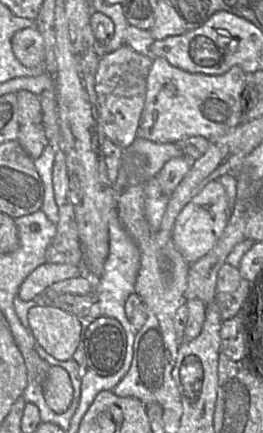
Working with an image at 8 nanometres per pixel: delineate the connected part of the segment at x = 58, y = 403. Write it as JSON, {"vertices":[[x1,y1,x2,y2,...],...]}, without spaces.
{"vertices":[[50,366,42,385,47,405,55,412,65,412,73,399,73,386,69,374,59,366]]}

